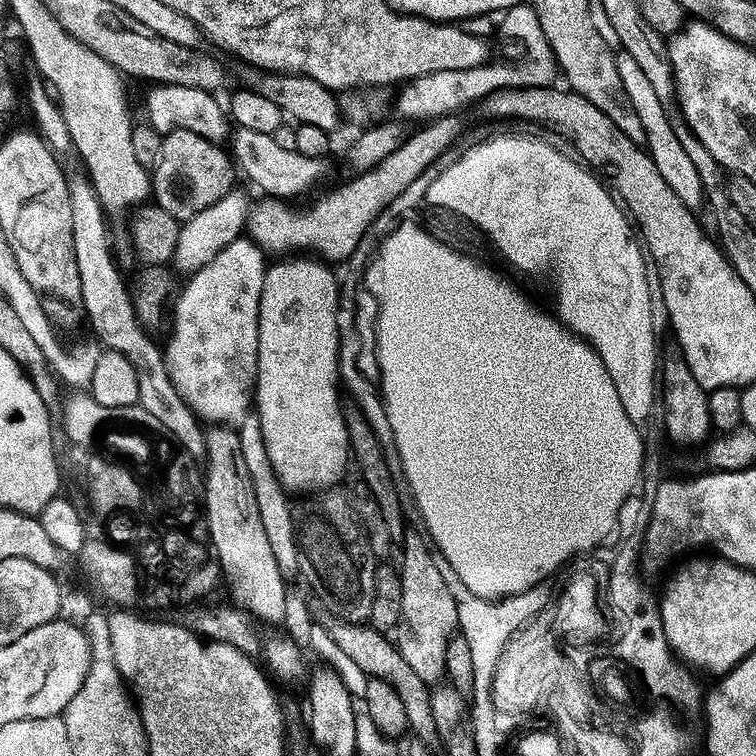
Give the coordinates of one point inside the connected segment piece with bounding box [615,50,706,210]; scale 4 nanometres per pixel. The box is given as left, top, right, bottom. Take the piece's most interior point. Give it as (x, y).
(662, 146)

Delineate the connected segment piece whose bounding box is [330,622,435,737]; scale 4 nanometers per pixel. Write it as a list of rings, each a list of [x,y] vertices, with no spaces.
[[[336,622],[330,628],[334,642],[338,644],[338,650],[343,650],[346,655],[358,666],[362,666],[365,677],[368,678],[390,678],[390,683],[404,703],[407,727],[412,728],[420,736],[432,736],[435,733],[434,718],[431,717],[431,700],[429,698],[429,685],[423,684],[406,666],[406,658],[396,648],[391,639],[386,638],[385,633],[377,632],[375,628],[367,623],[349,624],[347,622]]]

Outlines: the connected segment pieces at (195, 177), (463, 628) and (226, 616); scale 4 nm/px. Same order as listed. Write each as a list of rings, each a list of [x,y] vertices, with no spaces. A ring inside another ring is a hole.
[[[173,128],[167,133],[161,142],[161,154],[150,172],[150,192],[155,203],[183,222],[206,210],[206,206],[214,206],[218,198],[233,191],[234,160],[220,147],[217,141],[202,138],[185,128]]]
[[[436,556],[438,570],[445,579],[447,592],[454,598],[456,608],[457,629],[459,635],[466,638],[470,649],[470,658],[474,665],[474,678],[477,682],[490,682],[494,676],[497,658],[502,647],[502,640],[512,636],[516,624],[522,624],[532,618],[545,607],[542,604],[532,604],[532,592],[527,588],[516,596],[510,596],[500,601],[492,601],[474,595],[466,586],[454,568],[446,562],[444,556]],[[514,622],[516,622],[514,624]]]
[[[239,607],[232,608],[198,608],[190,613],[187,627],[191,628],[197,636],[208,642],[218,644],[229,644],[234,646],[246,656],[258,657],[259,663],[266,669],[267,675],[273,681],[281,680],[284,684],[292,684],[295,680],[303,681],[306,676],[304,672],[304,656],[299,644],[287,634],[281,636],[268,636],[264,640],[264,645],[260,648],[260,632],[255,628],[253,617]],[[260,652],[260,656],[258,655]],[[268,667],[268,668],[267,668]],[[276,679],[276,680],[275,680]]]

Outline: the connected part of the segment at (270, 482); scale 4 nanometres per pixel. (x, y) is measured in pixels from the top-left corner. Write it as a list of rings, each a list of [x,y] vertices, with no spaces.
[[[255,414],[245,415],[244,419],[239,421],[238,431],[246,470],[250,470],[250,482],[254,485],[254,498],[257,500],[262,527],[265,528],[266,538],[269,539],[279,570],[285,578],[290,578],[293,573],[299,571],[300,559],[297,552],[294,512],[291,505],[288,506],[289,493],[280,485],[278,474],[274,474],[274,466],[270,466],[270,454],[266,454],[266,442],[262,438],[262,426],[258,417]]]

